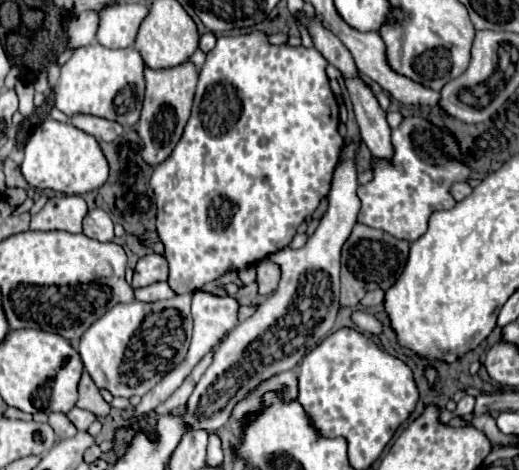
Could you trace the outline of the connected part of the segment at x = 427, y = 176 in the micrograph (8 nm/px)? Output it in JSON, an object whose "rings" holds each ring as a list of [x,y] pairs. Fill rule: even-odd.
{"rings":[[[406,117],[400,127],[392,131],[392,145],[394,145],[394,157],[390,161],[374,159],[374,179],[366,185],[358,187],[358,197],[360,197],[360,213],[358,213],[358,223],[370,225],[374,229],[384,229],[386,233],[394,235],[396,239],[406,239],[406,241],[416,241],[422,237],[428,229],[428,219],[434,211],[438,209],[452,209],[454,207],[454,197],[450,195],[450,185],[454,181],[462,181],[466,173],[466,167],[458,163],[458,145],[454,137],[446,135],[442,129],[434,127],[432,123],[424,121],[422,117]]]}

